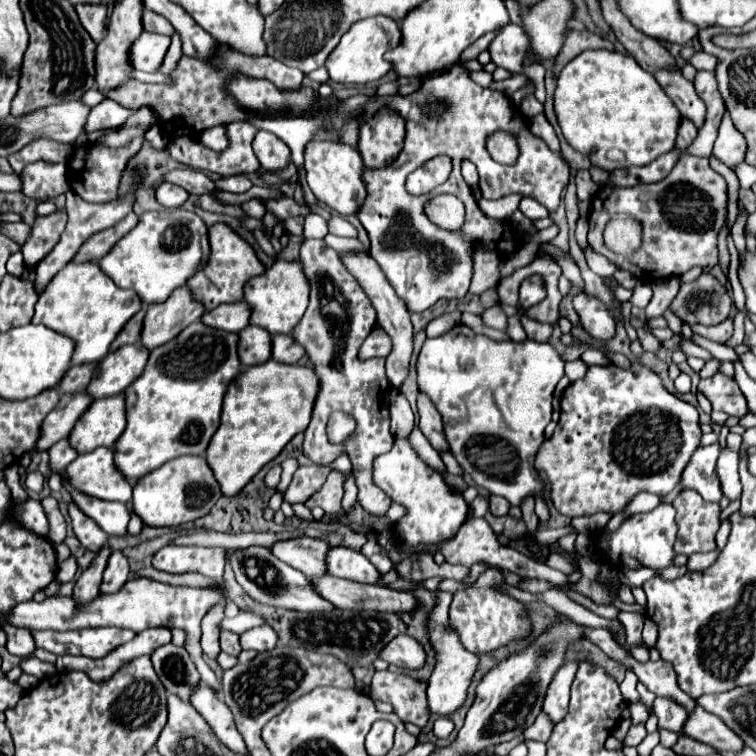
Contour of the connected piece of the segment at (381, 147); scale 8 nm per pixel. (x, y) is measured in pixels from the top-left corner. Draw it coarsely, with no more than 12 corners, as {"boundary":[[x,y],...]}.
{"boundary":[[385,112],[359,128],[367,168],[387,168],[405,140],[405,120]]}

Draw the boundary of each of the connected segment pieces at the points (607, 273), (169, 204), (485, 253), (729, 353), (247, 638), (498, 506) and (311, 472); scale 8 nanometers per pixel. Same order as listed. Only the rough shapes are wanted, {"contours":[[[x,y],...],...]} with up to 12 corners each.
{"contours":[[[591,246],[584,250],[588,266],[602,278],[611,277],[617,268]],[[163,182],[157,188],[157,202],[177,208],[187,200],[181,186]],[[477,248],[471,294],[495,288],[499,256]],[[695,333],[692,341],[712,353],[714,358],[731,362],[739,355],[728,346]],[[271,626],[251,628],[239,634],[241,648],[265,652],[277,646]],[[489,497],[493,516],[506,516],[510,503],[503,497]],[[301,466],[285,500],[305,502],[322,485],[321,466]]]}

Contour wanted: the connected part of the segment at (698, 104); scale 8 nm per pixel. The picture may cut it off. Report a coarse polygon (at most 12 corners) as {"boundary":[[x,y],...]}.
{"boundary":[[657,72],[657,82],[697,128],[705,102],[677,72]]}

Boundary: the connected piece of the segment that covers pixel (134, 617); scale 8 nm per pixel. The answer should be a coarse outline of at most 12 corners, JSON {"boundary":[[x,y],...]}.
{"boundary":[[131,578],[121,592],[77,606],[21,602],[5,614],[29,630],[181,628],[201,680],[221,686],[201,658],[199,628],[217,588]]}

